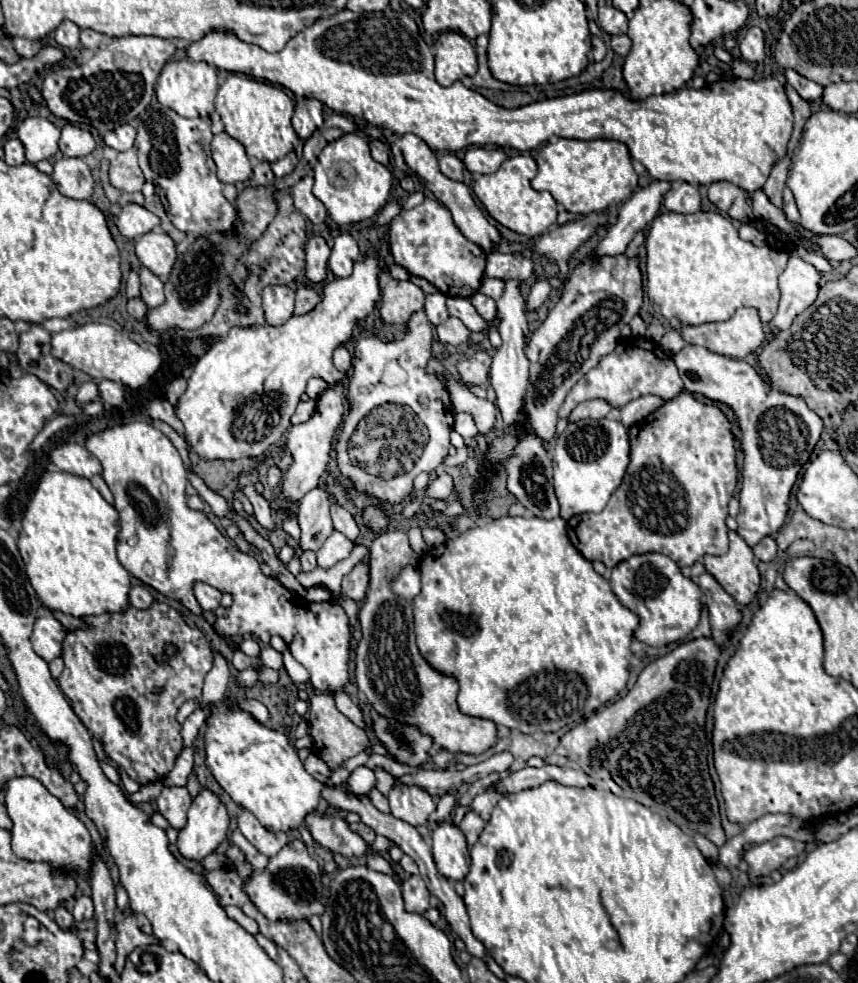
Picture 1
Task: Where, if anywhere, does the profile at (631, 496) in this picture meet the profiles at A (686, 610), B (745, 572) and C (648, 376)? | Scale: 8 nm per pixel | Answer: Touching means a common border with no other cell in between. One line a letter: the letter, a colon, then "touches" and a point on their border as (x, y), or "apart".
A: touches (651, 552)
B: touches (721, 554)
C: touches (675, 396)

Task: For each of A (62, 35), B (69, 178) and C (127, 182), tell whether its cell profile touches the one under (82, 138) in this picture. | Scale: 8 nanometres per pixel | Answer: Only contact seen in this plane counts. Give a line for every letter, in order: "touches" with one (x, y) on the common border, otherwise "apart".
A: apart
B: touches (73, 156)
C: apart

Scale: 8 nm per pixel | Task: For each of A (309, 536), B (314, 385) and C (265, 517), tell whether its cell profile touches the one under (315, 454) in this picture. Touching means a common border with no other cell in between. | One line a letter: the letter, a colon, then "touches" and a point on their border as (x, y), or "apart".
A: touches (307, 492)
B: touches (322, 392)
C: apart

